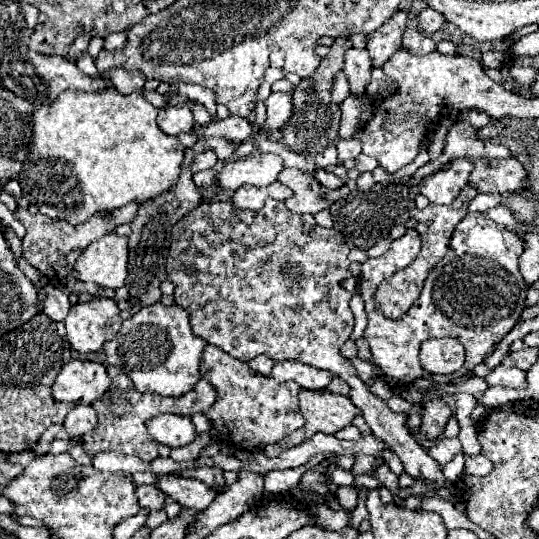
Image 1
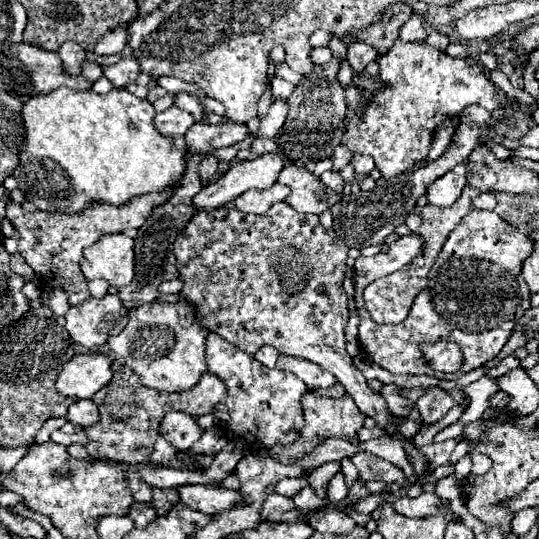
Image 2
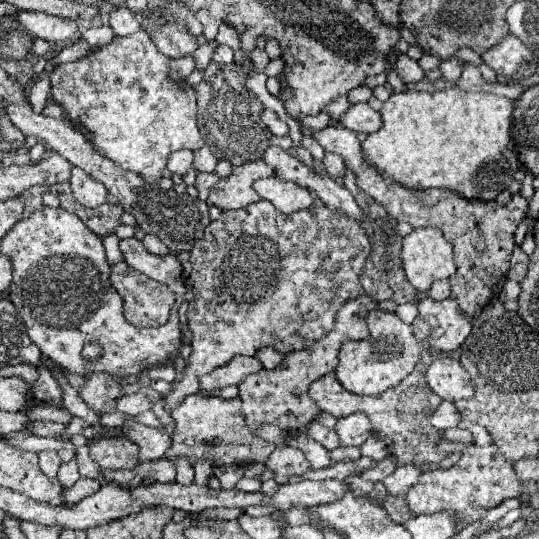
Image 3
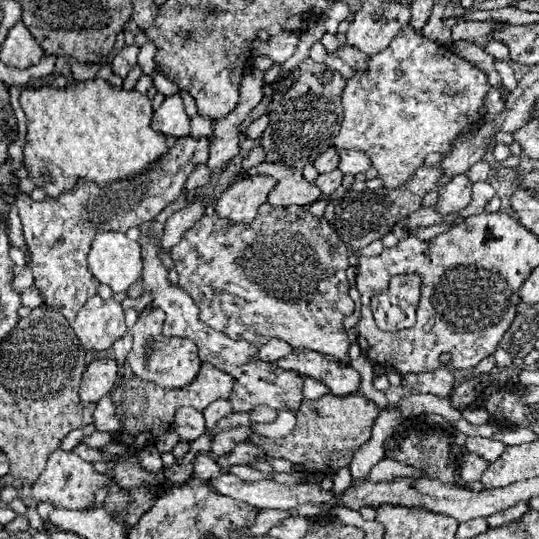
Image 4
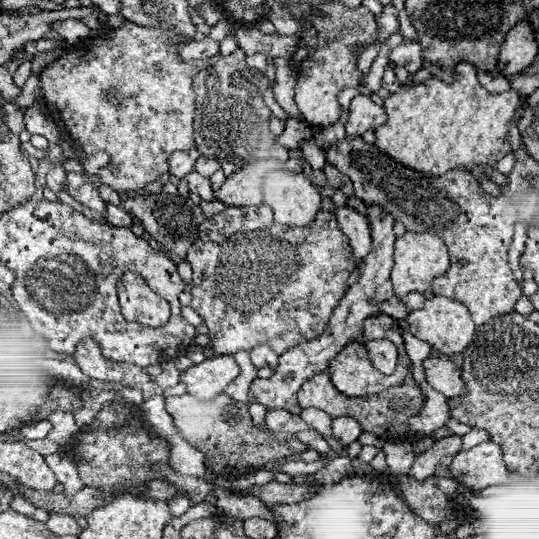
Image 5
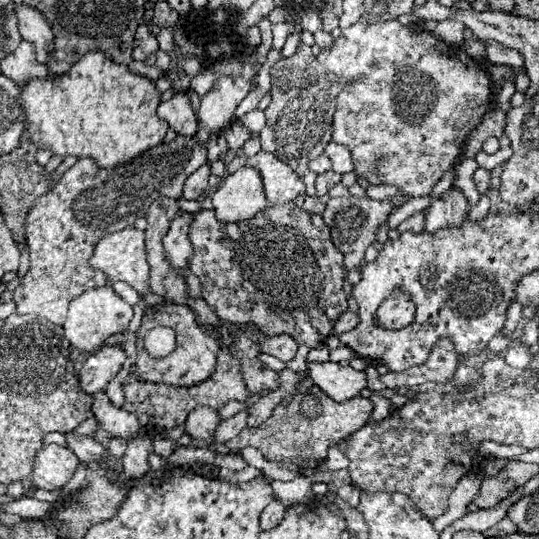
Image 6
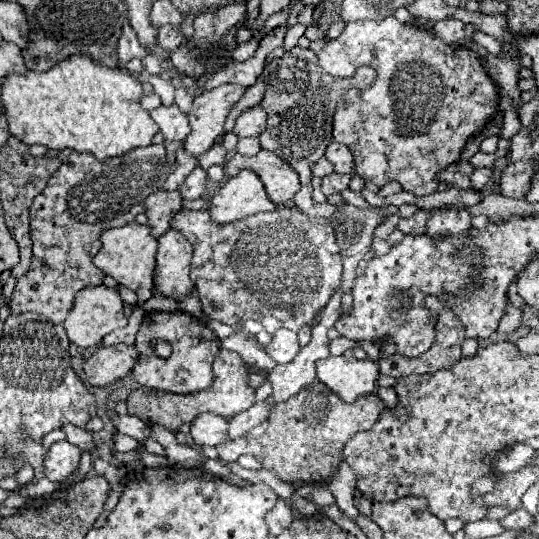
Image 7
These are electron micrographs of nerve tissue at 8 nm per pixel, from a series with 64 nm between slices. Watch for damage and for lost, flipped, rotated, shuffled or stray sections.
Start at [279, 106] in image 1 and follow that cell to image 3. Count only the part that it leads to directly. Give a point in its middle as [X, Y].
[277, 128]

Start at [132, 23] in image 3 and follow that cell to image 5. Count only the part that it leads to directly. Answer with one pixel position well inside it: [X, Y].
[108, 0]

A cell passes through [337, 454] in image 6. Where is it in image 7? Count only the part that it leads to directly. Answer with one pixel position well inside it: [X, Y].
[342, 486]

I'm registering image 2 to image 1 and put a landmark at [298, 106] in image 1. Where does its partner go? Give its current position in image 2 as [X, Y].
[301, 108]

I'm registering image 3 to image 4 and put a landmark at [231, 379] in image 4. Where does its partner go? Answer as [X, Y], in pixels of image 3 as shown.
[304, 387]

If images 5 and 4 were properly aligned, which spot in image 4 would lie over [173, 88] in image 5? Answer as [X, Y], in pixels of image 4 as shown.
[364, 88]

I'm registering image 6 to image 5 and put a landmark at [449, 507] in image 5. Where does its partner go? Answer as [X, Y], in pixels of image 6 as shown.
[85, 512]

